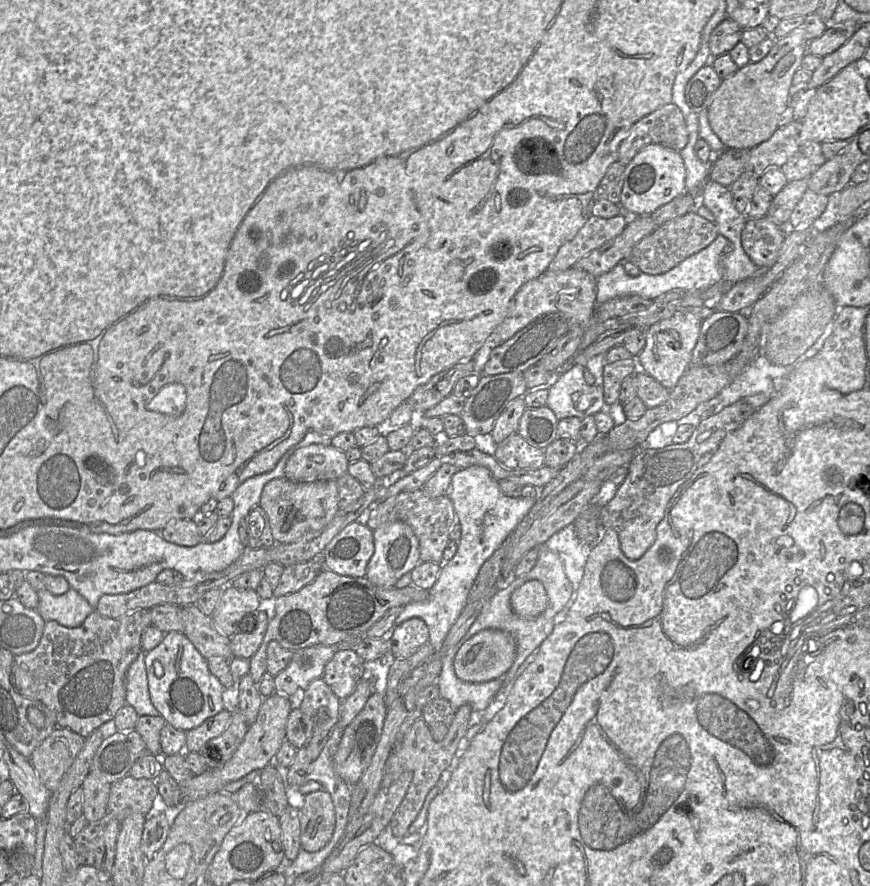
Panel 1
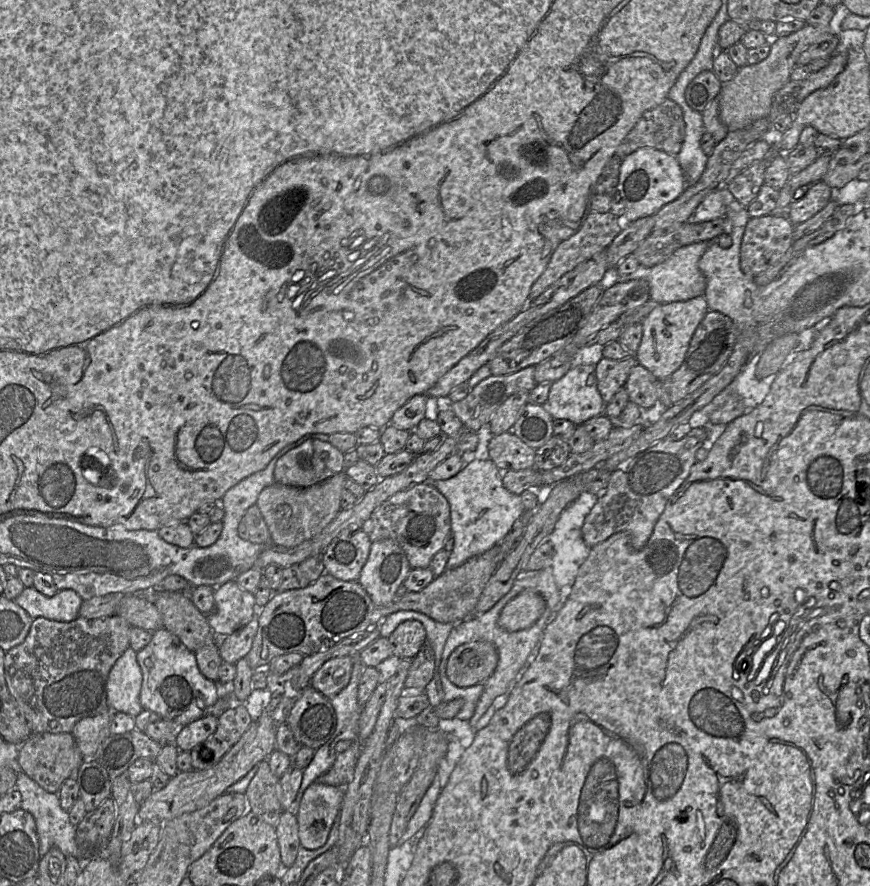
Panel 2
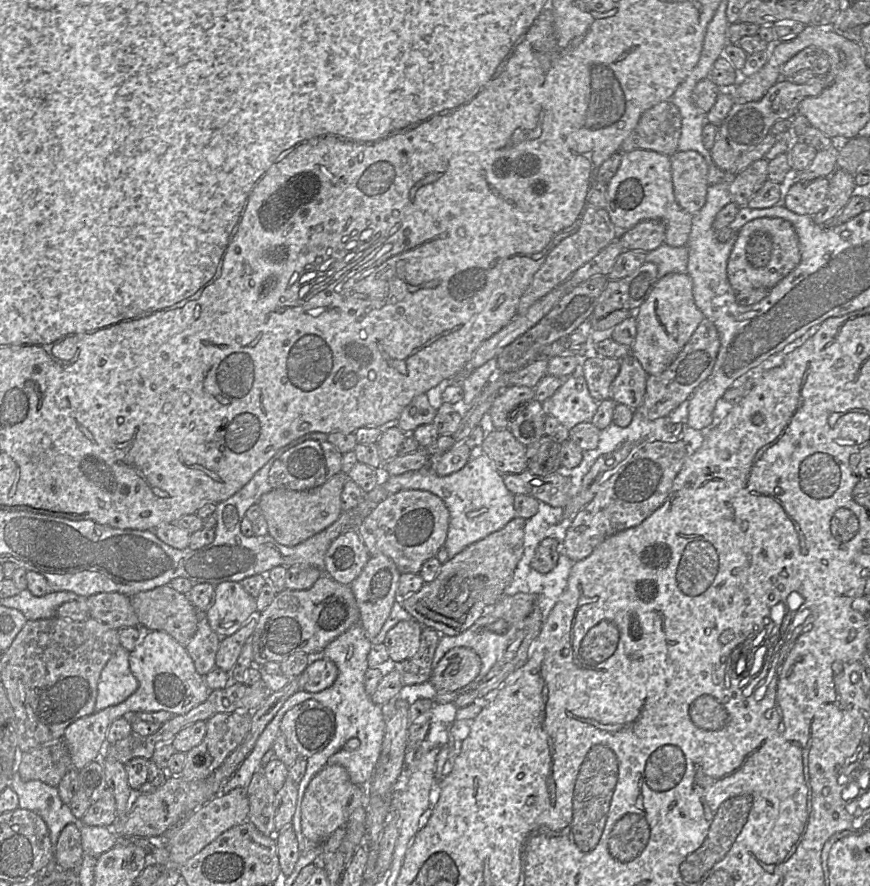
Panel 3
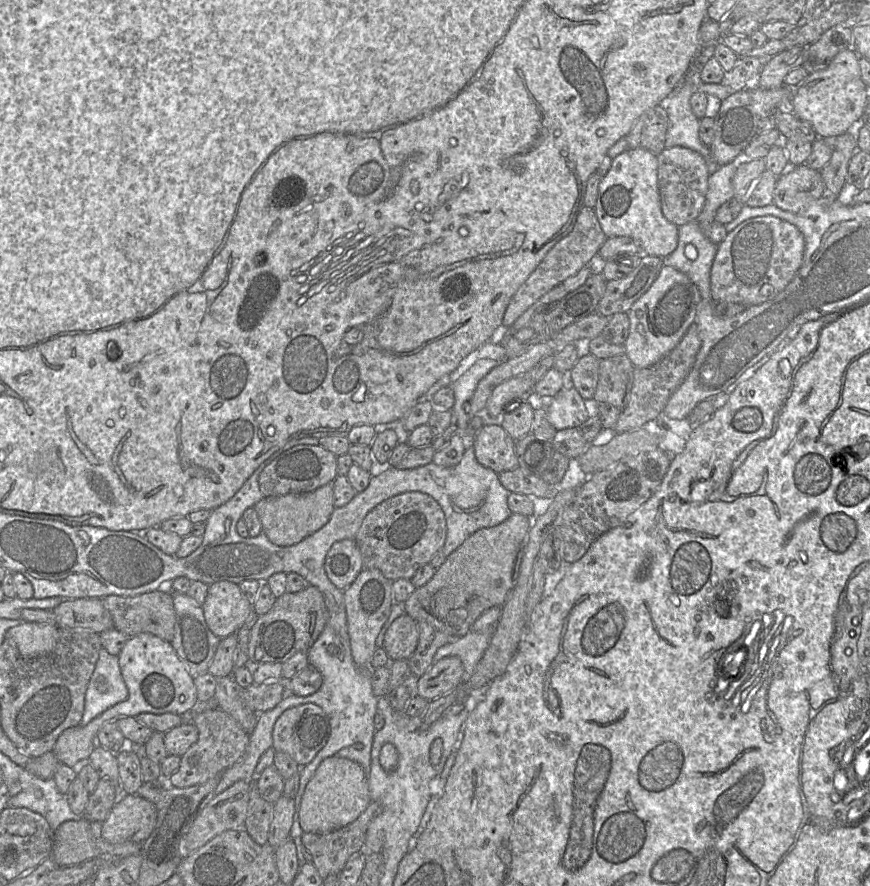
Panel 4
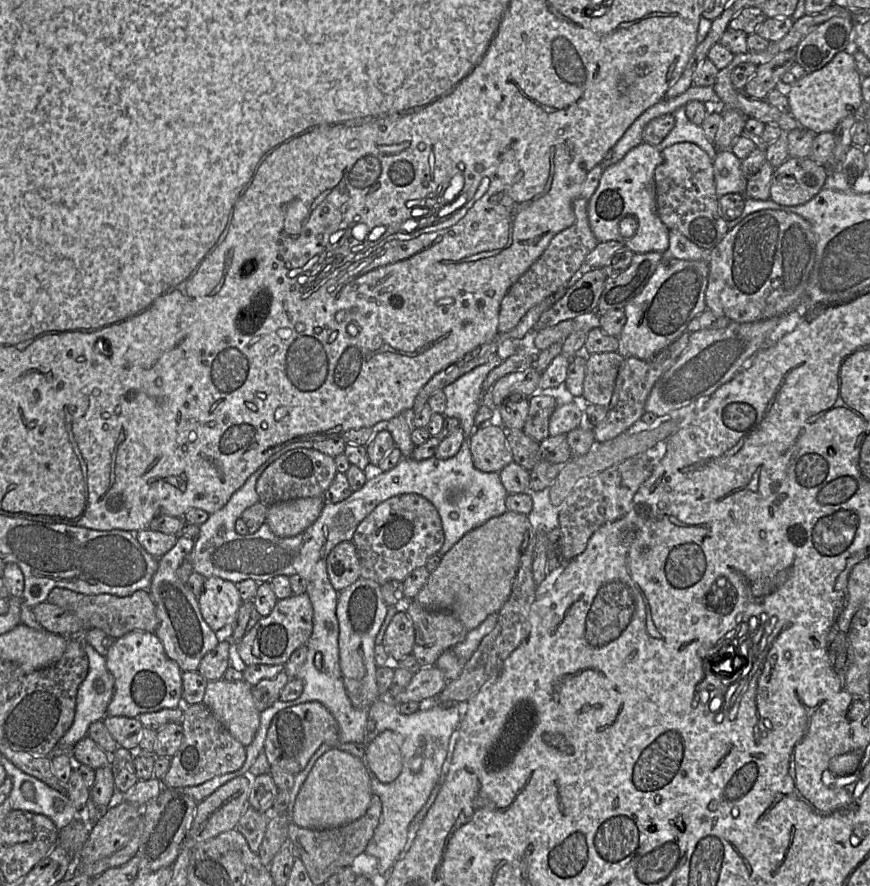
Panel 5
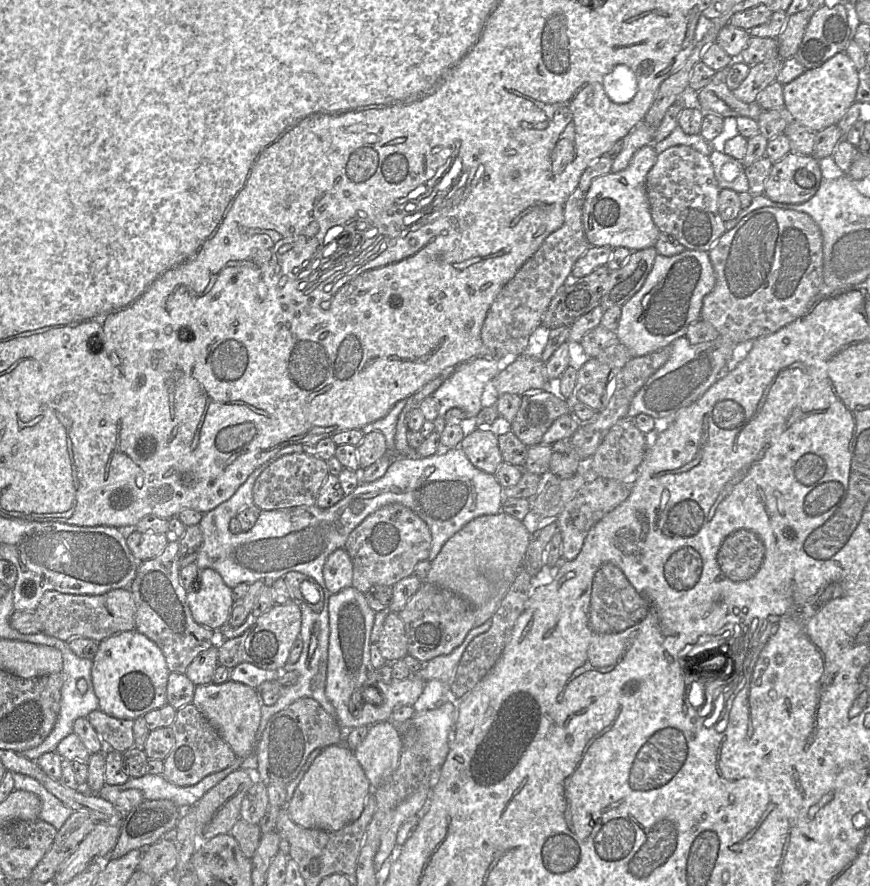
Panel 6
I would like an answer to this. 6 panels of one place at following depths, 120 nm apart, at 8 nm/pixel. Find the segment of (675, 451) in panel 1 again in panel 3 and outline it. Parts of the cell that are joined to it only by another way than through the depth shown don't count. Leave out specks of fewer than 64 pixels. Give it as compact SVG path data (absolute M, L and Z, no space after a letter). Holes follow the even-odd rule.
M683 440L674 443L653 441L638 446L611 470L594 498L572 519L561 552L575 563L588 557L608 537L643 522L665 502L688 456L688 446Z

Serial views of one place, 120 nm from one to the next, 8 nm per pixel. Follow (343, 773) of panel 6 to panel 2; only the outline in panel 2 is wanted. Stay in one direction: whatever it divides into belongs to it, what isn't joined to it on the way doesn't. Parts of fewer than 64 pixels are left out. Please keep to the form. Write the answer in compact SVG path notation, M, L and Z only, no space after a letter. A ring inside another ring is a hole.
M314 781L305 790L297 814L301 846L316 850L328 840L344 800L344 790Z

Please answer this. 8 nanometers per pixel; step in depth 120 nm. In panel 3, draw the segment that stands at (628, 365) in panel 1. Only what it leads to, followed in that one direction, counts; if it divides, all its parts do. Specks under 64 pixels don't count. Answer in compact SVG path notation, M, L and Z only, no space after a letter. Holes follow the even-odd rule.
M605 356L581 359L579 372L584 376L590 395L598 402L610 397L610 387L620 370L620 360Z

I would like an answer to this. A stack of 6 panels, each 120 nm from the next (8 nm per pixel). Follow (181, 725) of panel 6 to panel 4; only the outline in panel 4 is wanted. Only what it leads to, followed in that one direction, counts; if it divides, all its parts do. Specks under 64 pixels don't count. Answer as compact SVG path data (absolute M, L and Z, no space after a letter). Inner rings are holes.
M209 709L192 715L191 723L197 727L198 739L180 757L179 768L165 780L169 786L185 788L203 784L217 773L233 766L246 752L250 734L246 733L239 723L223 710Z

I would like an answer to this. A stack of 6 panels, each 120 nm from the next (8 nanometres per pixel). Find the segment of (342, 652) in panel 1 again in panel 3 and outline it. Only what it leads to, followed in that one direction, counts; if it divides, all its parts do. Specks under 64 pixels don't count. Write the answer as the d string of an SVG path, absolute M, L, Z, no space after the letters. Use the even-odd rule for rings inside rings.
M317 655L298 677L300 690L320 692L329 688L338 676L336 664L323 655Z

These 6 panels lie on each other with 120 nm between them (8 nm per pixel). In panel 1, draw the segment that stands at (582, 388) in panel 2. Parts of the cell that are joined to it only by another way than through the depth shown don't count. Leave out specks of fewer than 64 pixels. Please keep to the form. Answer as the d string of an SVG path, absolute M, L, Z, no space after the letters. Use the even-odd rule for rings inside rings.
M598 354L588 359L585 364L574 364L569 370L553 378L549 384L548 406L558 420L566 417L581 419L605 410L603 390L603 368L606 364L605 354Z

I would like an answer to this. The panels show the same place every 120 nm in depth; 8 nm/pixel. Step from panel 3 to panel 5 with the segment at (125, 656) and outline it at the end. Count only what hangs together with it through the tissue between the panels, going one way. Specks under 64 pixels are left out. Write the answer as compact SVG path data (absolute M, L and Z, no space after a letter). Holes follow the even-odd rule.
M83 641L82 646L88 656L89 670L77 691L74 721L59 740L57 752L71 750L74 744L88 736L90 724L106 716L114 693L114 678L106 667L105 657Z

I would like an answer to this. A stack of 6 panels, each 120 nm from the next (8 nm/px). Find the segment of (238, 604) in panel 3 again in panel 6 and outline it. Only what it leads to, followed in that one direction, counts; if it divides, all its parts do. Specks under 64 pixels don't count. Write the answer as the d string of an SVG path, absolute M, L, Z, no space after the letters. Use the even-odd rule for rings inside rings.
M211 568L200 570L200 588L187 592L186 600L193 619L213 631L227 624L234 604L232 589Z

